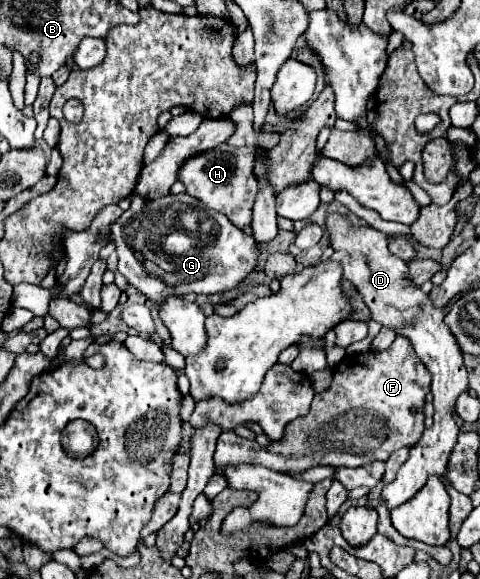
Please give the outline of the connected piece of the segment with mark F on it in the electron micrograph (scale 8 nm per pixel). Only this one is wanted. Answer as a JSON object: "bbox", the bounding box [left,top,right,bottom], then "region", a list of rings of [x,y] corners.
{"bbox":[215,337,431,473],"region":[[[395,337],[395,341],[385,351],[365,351],[347,355],[333,371],[333,381],[327,391],[317,393],[311,403],[311,411],[305,417],[295,419],[287,425],[287,433],[283,441],[271,443],[269,447],[259,447],[255,441],[237,437],[233,431],[223,431],[219,435],[219,443],[215,449],[215,465],[239,465],[253,463],[263,465],[273,471],[289,471],[299,473],[313,465],[331,465],[331,467],[361,467],[373,461],[387,461],[387,457],[401,449],[413,447],[423,431],[425,431],[425,395],[431,391],[431,375],[427,367],[411,349],[411,343],[403,337]]]}

